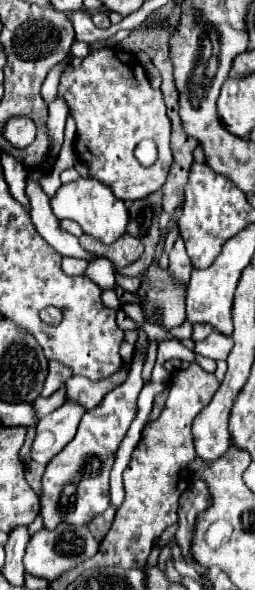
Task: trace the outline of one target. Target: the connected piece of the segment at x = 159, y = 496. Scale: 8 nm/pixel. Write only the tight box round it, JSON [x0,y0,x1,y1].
[91,362,219,568]

